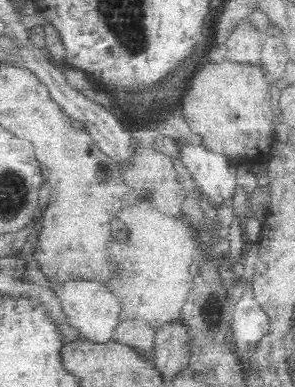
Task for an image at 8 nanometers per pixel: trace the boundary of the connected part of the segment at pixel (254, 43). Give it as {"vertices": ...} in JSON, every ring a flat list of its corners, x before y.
{"vertices":[[241,21,225,40,227,43,227,59,243,61,243,63,257,63,263,47,263,35,251,27,251,22]]}

